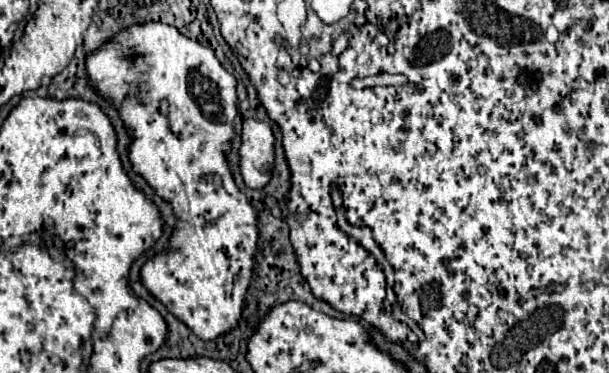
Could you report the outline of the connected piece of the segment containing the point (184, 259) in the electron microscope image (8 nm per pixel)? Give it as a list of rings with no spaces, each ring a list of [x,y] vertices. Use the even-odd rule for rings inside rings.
[[[146,23],[146,25],[134,25],[132,29],[128,29],[128,33],[120,33],[120,37],[116,37],[116,41],[110,41],[108,45],[104,45],[104,49],[92,53],[86,57],[86,67],[88,67],[88,75],[90,75],[90,83],[98,89],[100,95],[108,97],[116,107],[120,107],[120,115],[124,119],[126,125],[130,125],[134,141],[130,145],[130,163],[134,167],[134,171],[138,175],[142,175],[158,193],[160,197],[164,197],[170,205],[174,205],[174,213],[178,217],[178,233],[174,233],[174,237],[170,239],[168,245],[168,253],[156,255],[154,259],[150,259],[144,267],[142,267],[142,281],[148,287],[148,291],[158,297],[180,321],[184,321],[200,339],[204,341],[214,341],[216,337],[230,333],[232,329],[238,327],[240,319],[242,319],[242,311],[246,309],[246,293],[250,287],[250,281],[254,277],[256,271],[256,245],[260,239],[260,229],[258,229],[258,209],[250,203],[250,199],[240,191],[240,187],[234,181],[234,175],[230,171],[228,165],[228,153],[232,149],[232,137],[234,137],[234,119],[238,113],[238,97],[236,97],[236,77],[230,75],[214,57],[214,51],[180,35],[176,27],[170,25],[162,25],[162,23]]]

